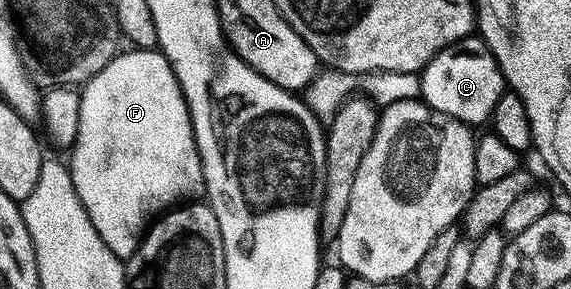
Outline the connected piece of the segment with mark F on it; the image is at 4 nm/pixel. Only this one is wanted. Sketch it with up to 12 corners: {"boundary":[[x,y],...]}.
{"boundary":[[133,49],[81,93],[73,190],[123,263],[205,193],[181,85]]}

